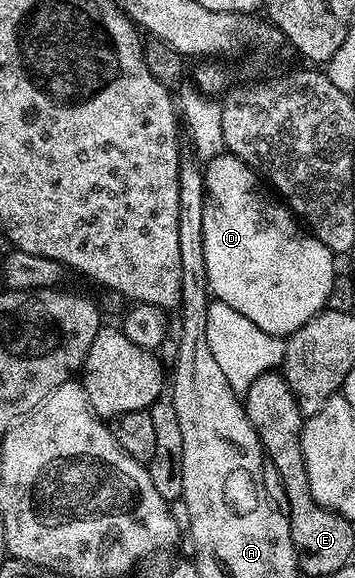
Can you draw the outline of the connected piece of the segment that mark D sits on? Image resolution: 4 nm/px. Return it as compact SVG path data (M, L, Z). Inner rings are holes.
M223 152L209 159L204 168L204 185L204 264L208 268L211 295L228 304L228 308L236 308L240 316L248 316L264 332L275 336L295 334L326 309L336 277L334 251L303 229L299 219L281 201L269 202L259 175L235 154Z

